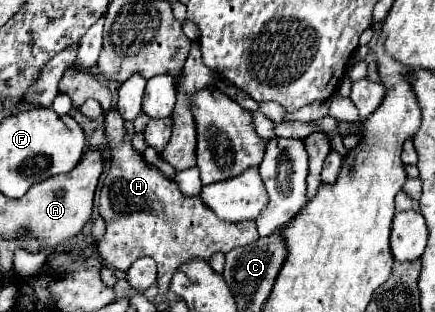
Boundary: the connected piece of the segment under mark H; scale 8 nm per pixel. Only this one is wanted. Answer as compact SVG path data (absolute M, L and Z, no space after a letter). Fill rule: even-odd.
M111 110L105 124L107 138L111 140L111 170L101 188L99 212L107 224L107 232L99 240L97 250L109 268L127 272L135 260L149 256L157 264L159 292L165 294L177 266L191 262L193 258L211 260L215 252L227 254L237 246L248 246L258 240L254 220L219 220L199 196L183 196L173 180L149 166L143 156L131 148L131 142L125 140L125 122L119 112Z

